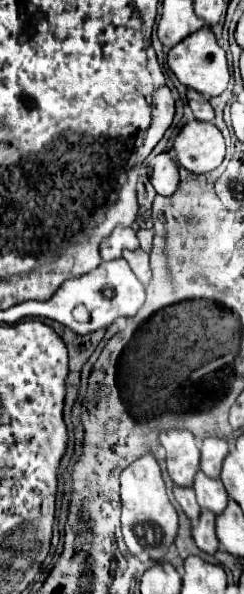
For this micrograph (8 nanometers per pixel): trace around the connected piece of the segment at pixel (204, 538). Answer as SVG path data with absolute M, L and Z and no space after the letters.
M205 509L201 511L199 523L197 523L197 527L193 527L191 535L193 535L195 545L201 551L205 551L209 555L213 555L217 551L219 539L215 537L215 515L213 515L213 511L205 511Z

